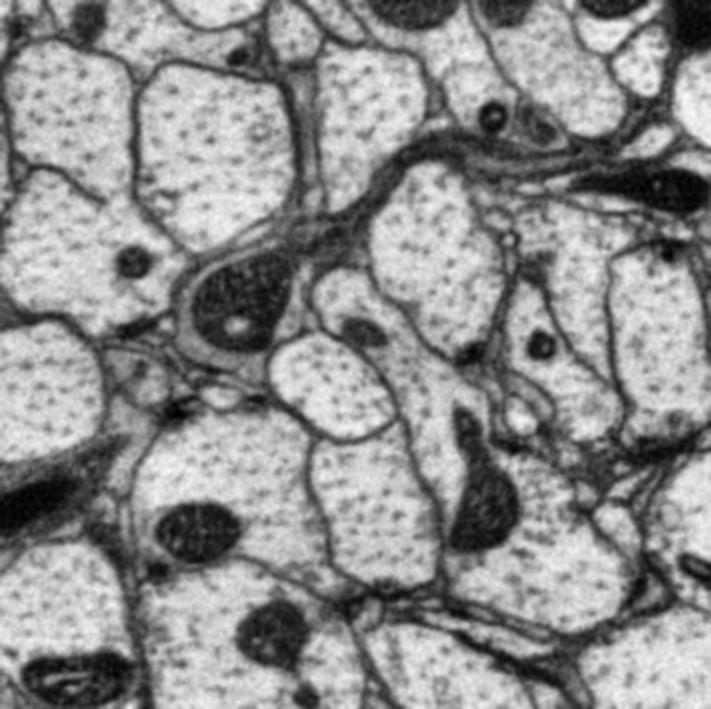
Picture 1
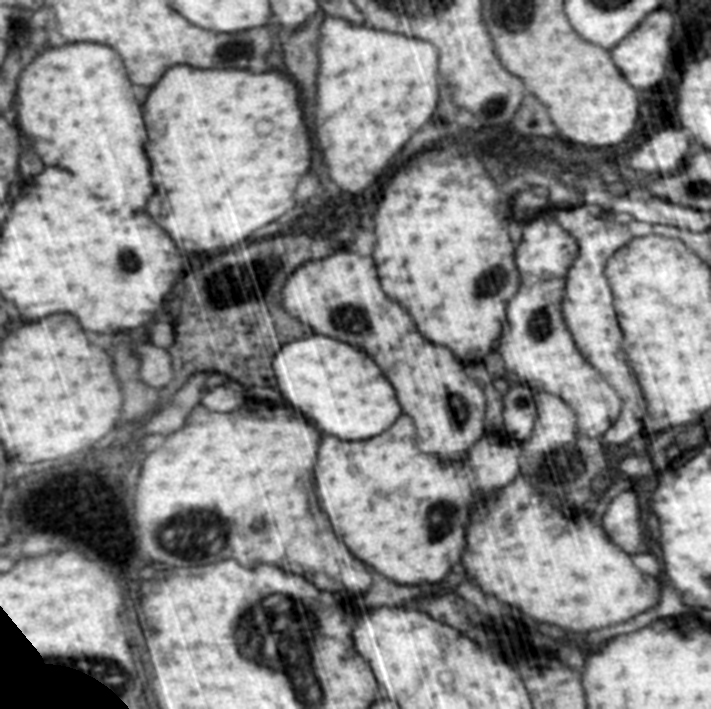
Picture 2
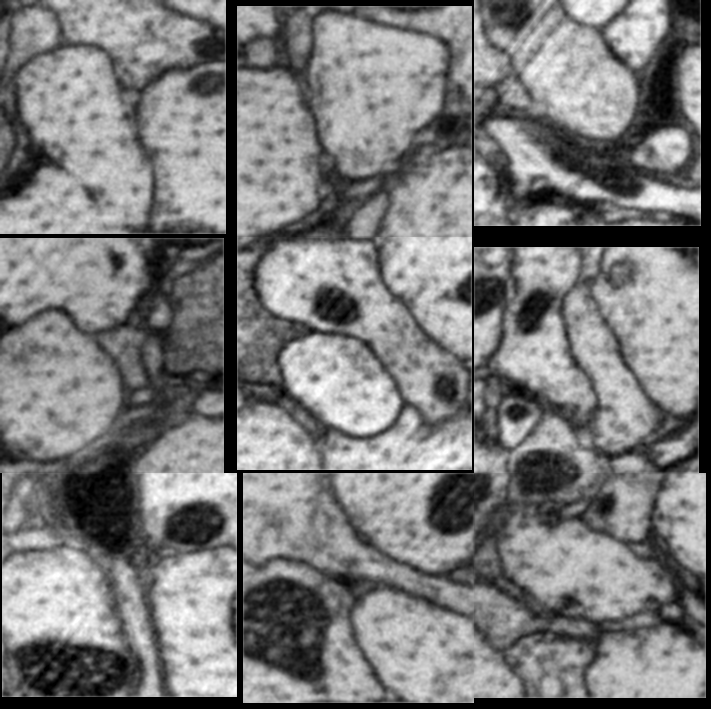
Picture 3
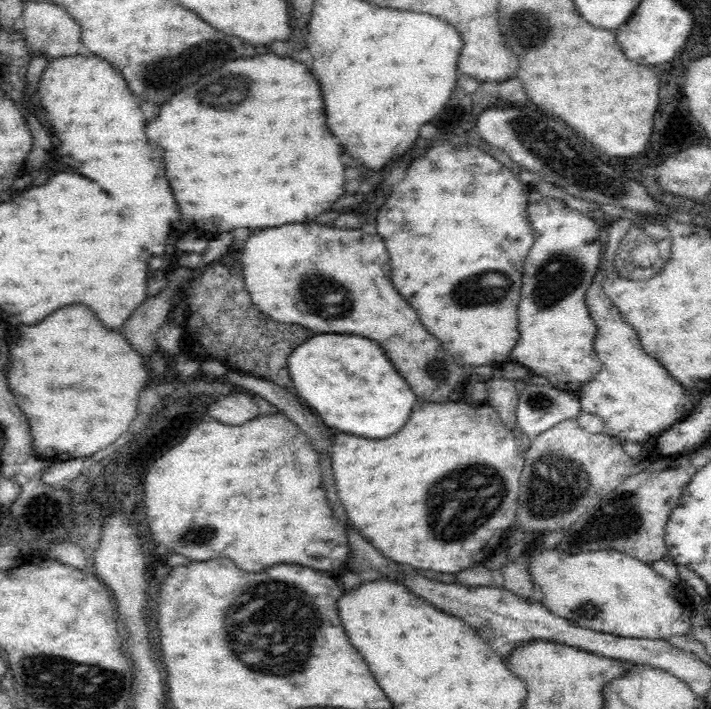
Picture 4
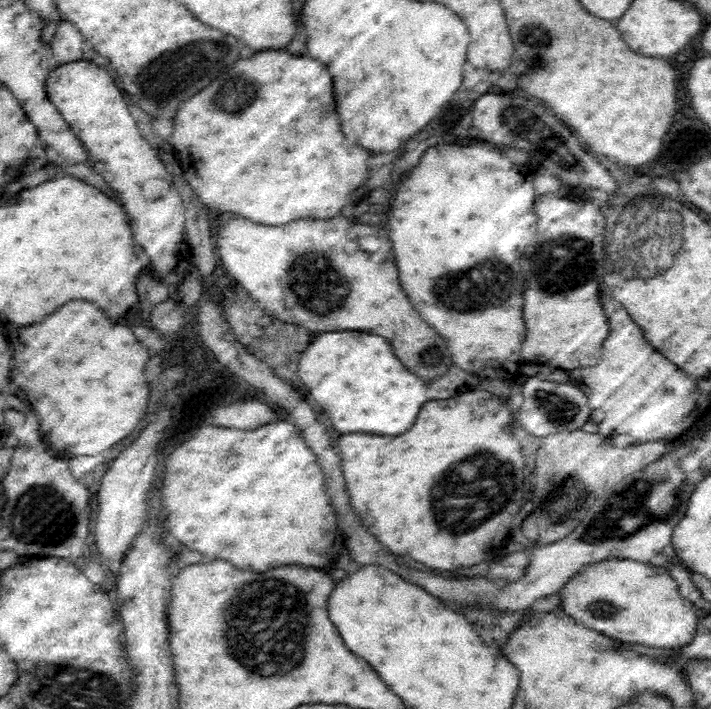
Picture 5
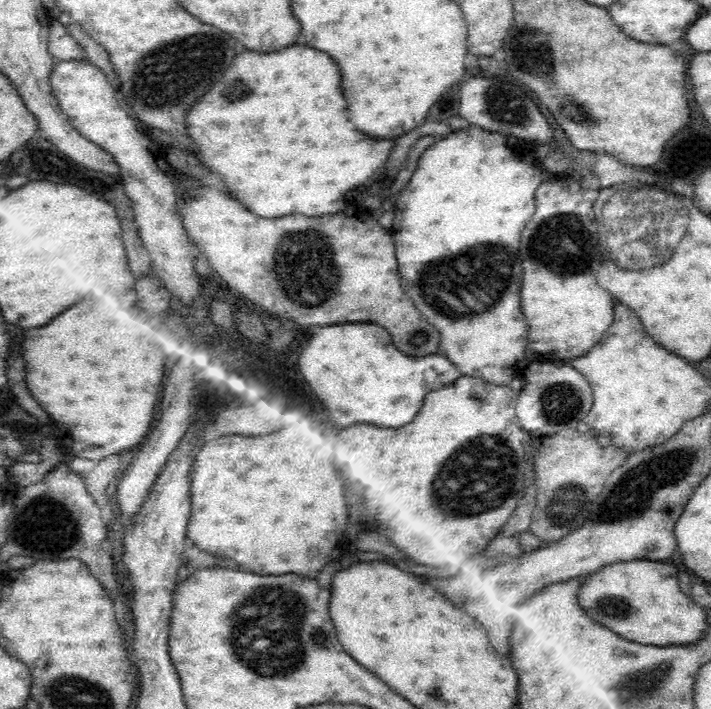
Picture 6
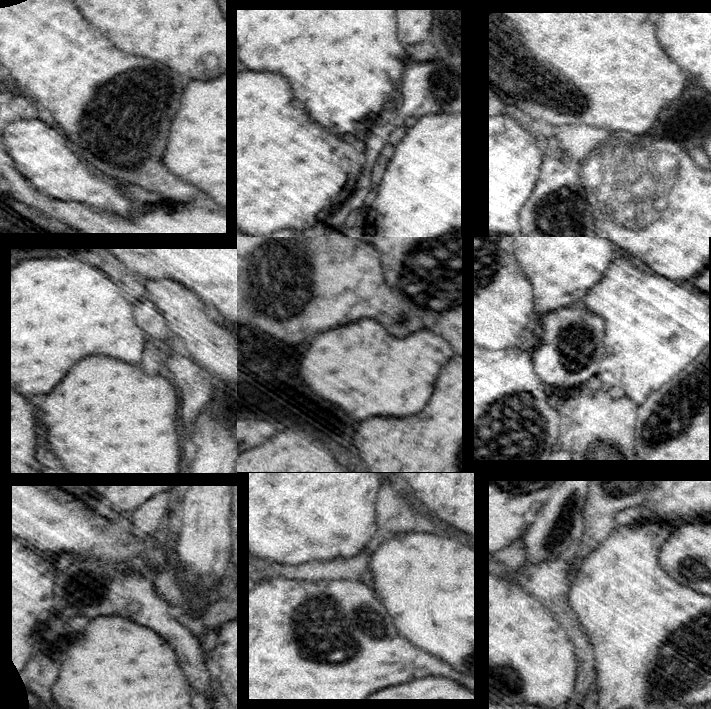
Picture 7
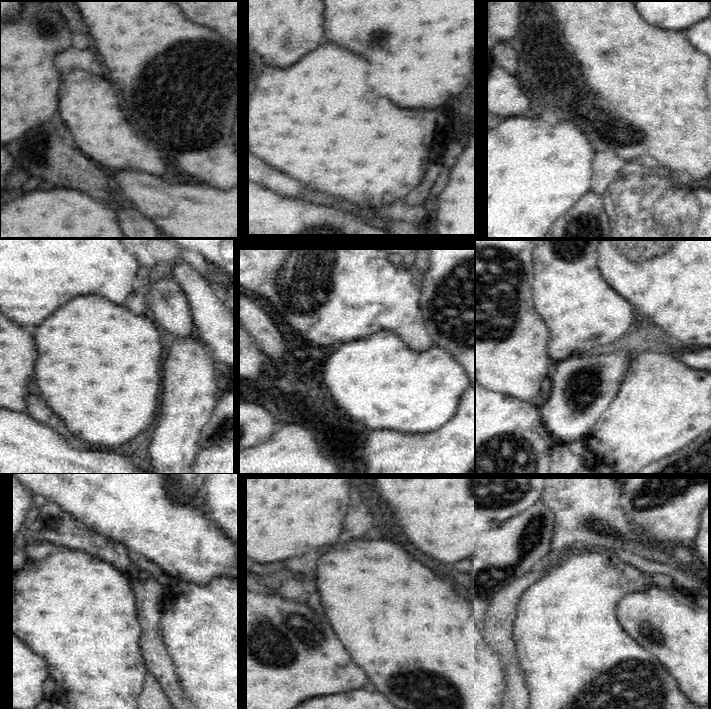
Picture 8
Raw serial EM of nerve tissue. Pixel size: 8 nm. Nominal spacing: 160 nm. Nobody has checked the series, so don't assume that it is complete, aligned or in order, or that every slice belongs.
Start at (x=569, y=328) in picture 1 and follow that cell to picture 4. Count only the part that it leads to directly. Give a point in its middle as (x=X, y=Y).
(x=638, y=400)

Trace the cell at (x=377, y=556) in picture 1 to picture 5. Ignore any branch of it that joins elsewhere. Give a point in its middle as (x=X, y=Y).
(x=468, y=443)

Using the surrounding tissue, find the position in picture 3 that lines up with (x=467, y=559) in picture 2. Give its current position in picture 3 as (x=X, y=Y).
(x=472, y=553)

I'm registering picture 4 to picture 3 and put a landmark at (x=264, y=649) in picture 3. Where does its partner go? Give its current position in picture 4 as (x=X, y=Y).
(x=259, y=655)

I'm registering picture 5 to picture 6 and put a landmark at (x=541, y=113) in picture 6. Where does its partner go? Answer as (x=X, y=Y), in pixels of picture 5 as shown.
(x=547, y=118)

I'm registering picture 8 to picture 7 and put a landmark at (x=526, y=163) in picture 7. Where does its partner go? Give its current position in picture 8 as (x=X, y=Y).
(x=560, y=184)

